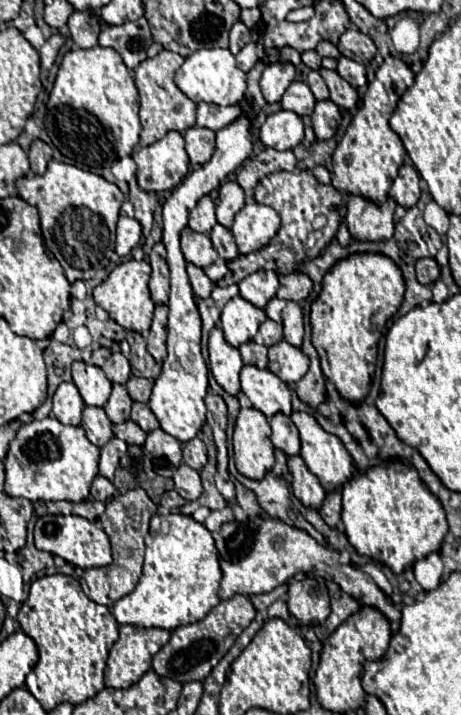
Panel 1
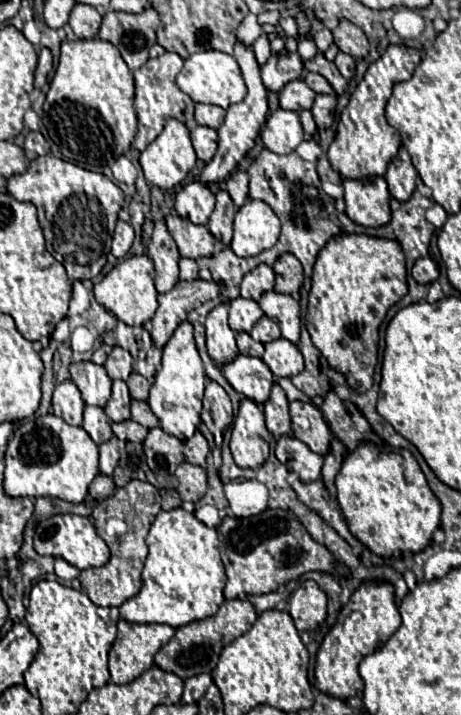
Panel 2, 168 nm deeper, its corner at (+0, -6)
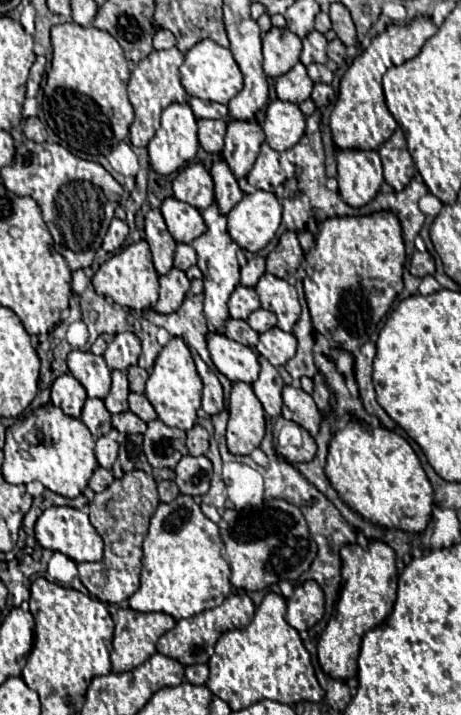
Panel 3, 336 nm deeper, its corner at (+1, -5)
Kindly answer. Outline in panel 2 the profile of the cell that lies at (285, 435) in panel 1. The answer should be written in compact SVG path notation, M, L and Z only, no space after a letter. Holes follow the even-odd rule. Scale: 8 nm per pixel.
M272 383L270 397L264 403L264 415L266 415L266 427L274 437L276 435L292 435L290 415L288 415L288 399L278 383Z

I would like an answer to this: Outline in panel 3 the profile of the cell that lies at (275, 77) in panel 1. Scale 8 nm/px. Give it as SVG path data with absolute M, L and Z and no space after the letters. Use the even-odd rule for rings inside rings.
M271 28L263 38L263 70L269 78L279 78L299 62L301 40L291 30Z

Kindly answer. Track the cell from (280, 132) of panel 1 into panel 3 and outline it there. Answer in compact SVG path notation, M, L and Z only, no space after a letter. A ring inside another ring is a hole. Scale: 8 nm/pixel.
M275 100L267 106L263 134L265 142L273 150L287 150L295 146L303 136L303 132L305 132L305 116L295 104Z

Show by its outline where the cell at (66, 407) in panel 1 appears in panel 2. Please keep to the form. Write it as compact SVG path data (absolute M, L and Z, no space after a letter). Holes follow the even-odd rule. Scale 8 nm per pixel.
M62 381L54 389L52 407L58 417L62 417L70 425L82 425L84 401L78 387L72 381Z

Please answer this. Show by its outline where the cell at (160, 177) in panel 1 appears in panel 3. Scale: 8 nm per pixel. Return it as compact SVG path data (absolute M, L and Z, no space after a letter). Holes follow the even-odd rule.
M171 104L169 108L163 110L163 114L161 114L161 128L157 130L157 134L153 136L153 140L149 142L147 148L149 148L151 168L157 174L161 174L161 176L175 174L185 164L191 164L195 160L195 154L199 150L197 120L195 120L189 104Z

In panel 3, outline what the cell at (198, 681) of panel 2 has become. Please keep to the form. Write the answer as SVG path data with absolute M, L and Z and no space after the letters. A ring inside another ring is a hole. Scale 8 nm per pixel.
M195 664L195 666L185 668L185 680L193 686L205 686L207 676L209 676L209 668L205 664Z

